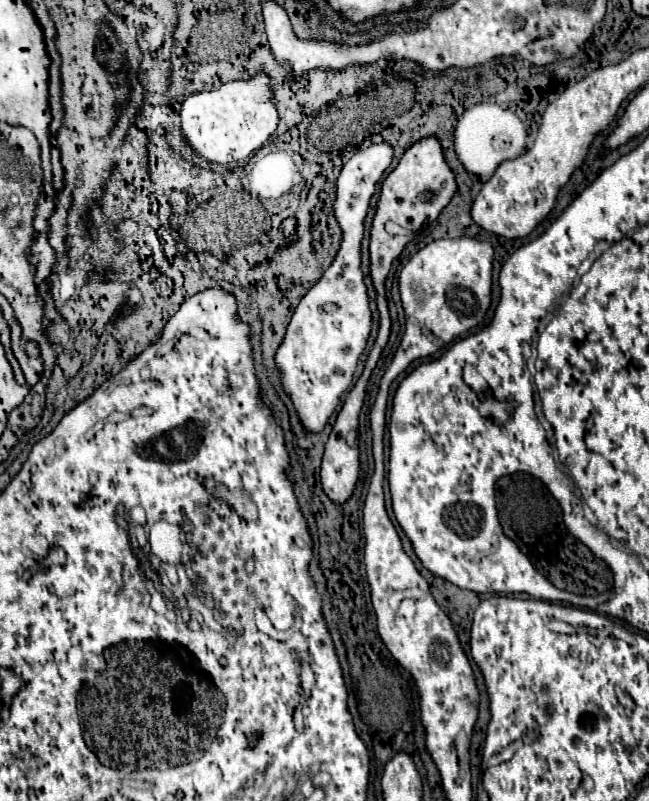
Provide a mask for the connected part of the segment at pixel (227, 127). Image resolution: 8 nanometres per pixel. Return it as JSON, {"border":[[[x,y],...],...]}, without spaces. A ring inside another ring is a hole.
{"border":[[[258,72],[246,80],[230,80],[212,90],[194,92],[180,108],[180,130],[184,144],[204,162],[230,166],[248,160],[260,150],[278,126],[278,110],[272,94],[272,80]]]}

